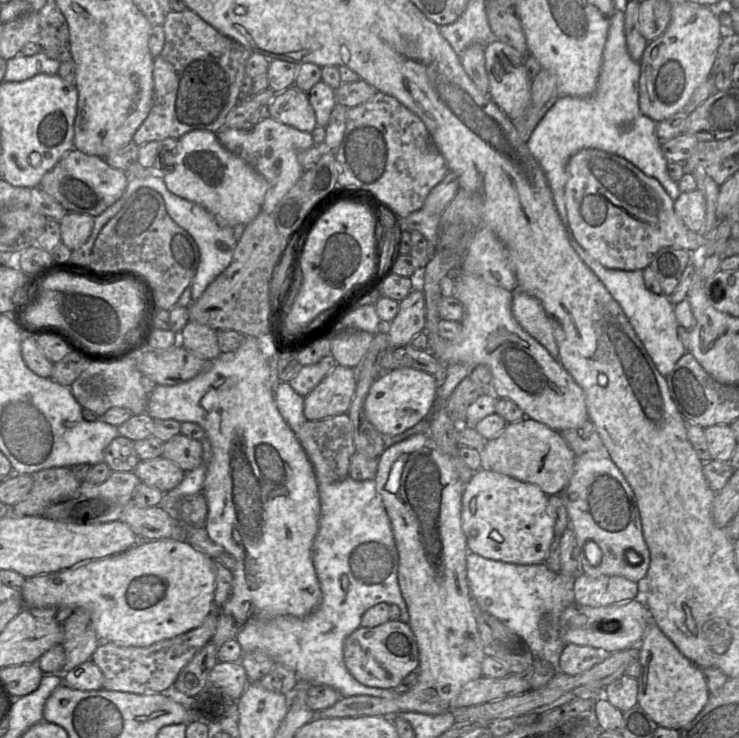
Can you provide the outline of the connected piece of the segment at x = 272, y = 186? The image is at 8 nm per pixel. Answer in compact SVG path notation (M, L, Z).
M271 116L263 117L251 130L223 127L216 135L223 147L239 156L266 179L268 189L262 211L269 215L304 172L298 160L299 152L314 145L311 133L283 124Z

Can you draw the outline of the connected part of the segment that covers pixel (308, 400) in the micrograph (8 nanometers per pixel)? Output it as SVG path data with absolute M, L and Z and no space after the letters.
M335 368L304 397L303 413L308 421L347 414L356 389L356 369Z

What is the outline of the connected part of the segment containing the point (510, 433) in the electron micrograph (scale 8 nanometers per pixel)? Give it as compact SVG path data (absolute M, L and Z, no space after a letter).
M526 417L507 423L497 436L486 440L480 456L481 468L535 484L548 496L560 494L566 488L576 458L560 432Z

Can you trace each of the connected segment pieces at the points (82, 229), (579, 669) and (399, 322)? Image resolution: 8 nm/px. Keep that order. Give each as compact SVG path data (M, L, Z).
M68 212L60 221L61 242L70 250L79 249L90 237L94 217L89 214Z
M564 644L559 670L568 675L577 675L603 661L605 654L592 646Z
M414 288L399 302L395 318L386 326L389 349L409 345L412 338L425 326L425 301L420 288Z

